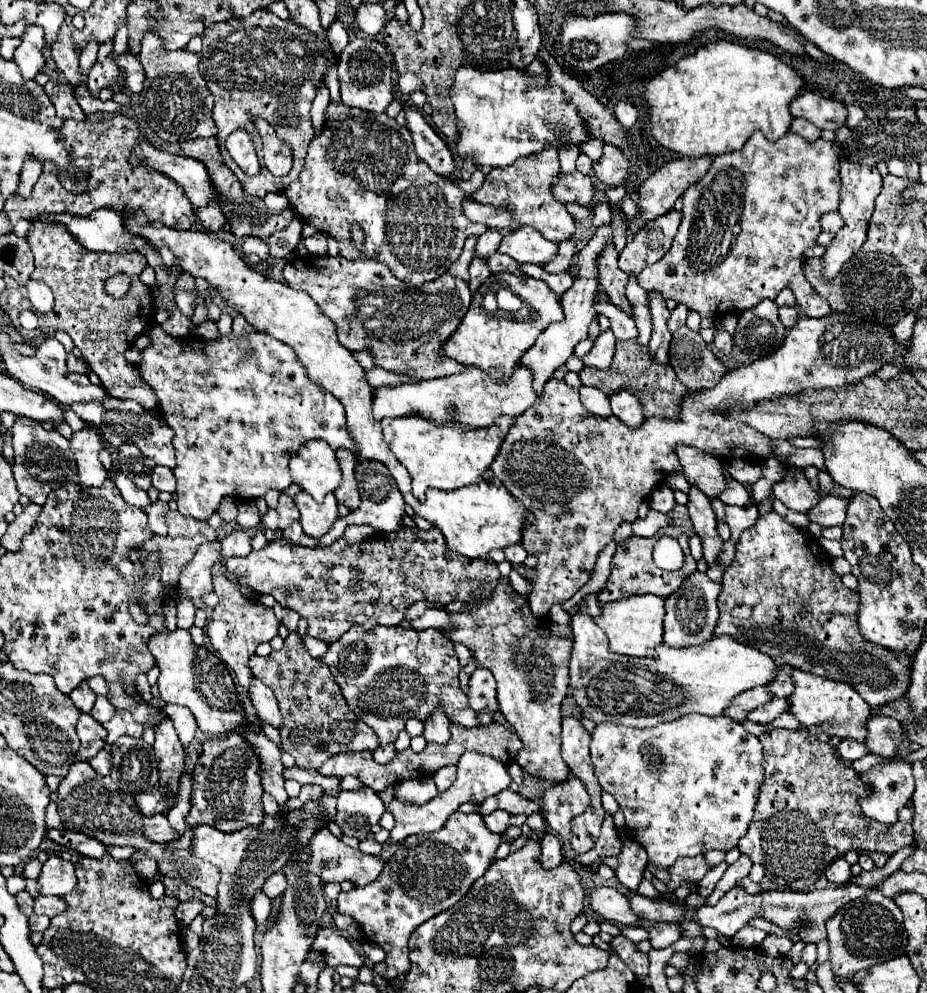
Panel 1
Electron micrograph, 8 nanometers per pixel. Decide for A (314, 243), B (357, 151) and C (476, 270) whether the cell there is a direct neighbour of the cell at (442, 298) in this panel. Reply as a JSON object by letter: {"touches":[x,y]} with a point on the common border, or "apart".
{"A":{"touches":[318,254]},"B":{"touches":[391,270]},"C":{"touches":[469,288]}}

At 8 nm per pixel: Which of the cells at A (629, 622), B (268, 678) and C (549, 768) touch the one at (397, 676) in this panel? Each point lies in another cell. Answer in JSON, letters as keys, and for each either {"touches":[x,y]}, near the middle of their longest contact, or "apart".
{"A":"apart","B":{"touches":[346,701]},"C":{"touches":[447,637]}}

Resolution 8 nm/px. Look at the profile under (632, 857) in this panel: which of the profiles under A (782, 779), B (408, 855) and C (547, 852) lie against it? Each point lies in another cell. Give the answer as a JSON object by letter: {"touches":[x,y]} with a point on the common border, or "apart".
{"A":"apart","B":"apart","C":"apart"}

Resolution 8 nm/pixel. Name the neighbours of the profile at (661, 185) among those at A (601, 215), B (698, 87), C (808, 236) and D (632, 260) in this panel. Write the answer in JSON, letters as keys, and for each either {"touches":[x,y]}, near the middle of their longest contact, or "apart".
{"A":"apart","B":{"touches":[695,156]},"C":{"touches":[699,178]},"D":{"touches":[651,220]}}

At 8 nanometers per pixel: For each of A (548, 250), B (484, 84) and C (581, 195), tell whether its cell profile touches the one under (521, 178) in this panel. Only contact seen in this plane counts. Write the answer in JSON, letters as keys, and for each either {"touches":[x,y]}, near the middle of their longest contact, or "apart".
{"A":{"touches":[540,233]},"B":{"touches":[525,156]},"C":{"touches":[553,192]}}

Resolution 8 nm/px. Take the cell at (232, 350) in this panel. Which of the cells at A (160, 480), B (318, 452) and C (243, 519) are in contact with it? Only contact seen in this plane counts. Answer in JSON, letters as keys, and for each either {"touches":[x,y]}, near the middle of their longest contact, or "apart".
{"A":{"touches":[175,480]},"B":{"touches":[300,447]},"C":{"touches":[246,500]}}

